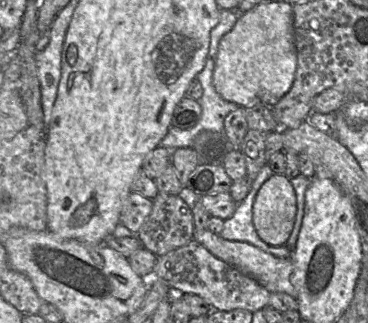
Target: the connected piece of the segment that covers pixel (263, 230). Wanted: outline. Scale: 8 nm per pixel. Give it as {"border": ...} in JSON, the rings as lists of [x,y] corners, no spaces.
{"border":[[[274,173],[254,199],[252,222],[257,235],[270,246],[285,246],[296,214],[296,194],[290,179]]]}

